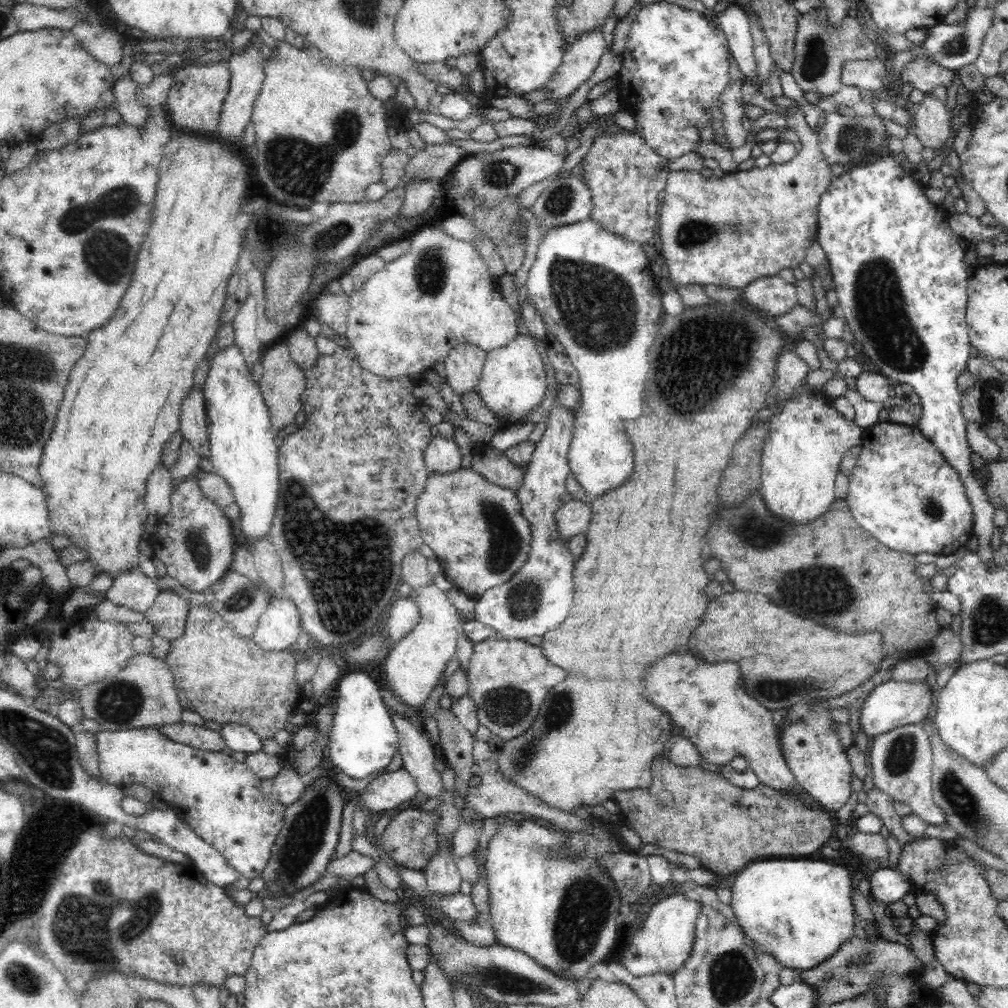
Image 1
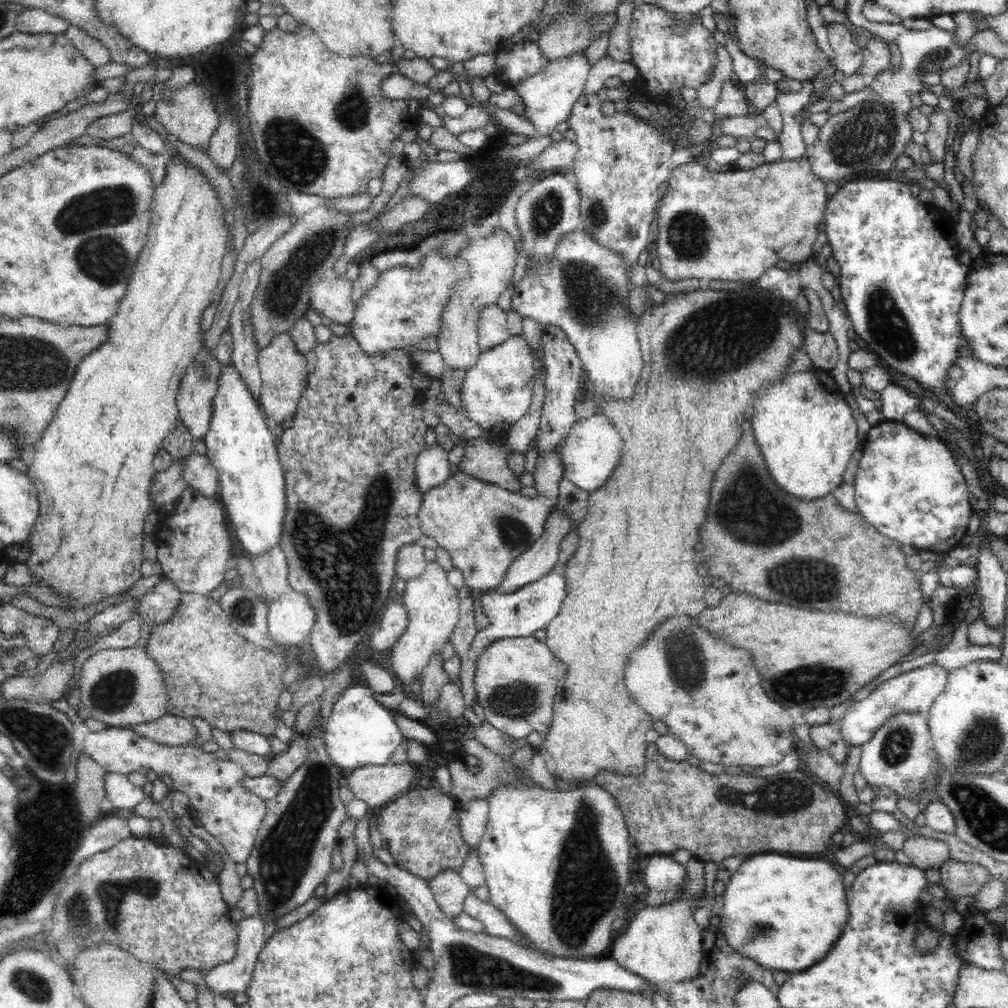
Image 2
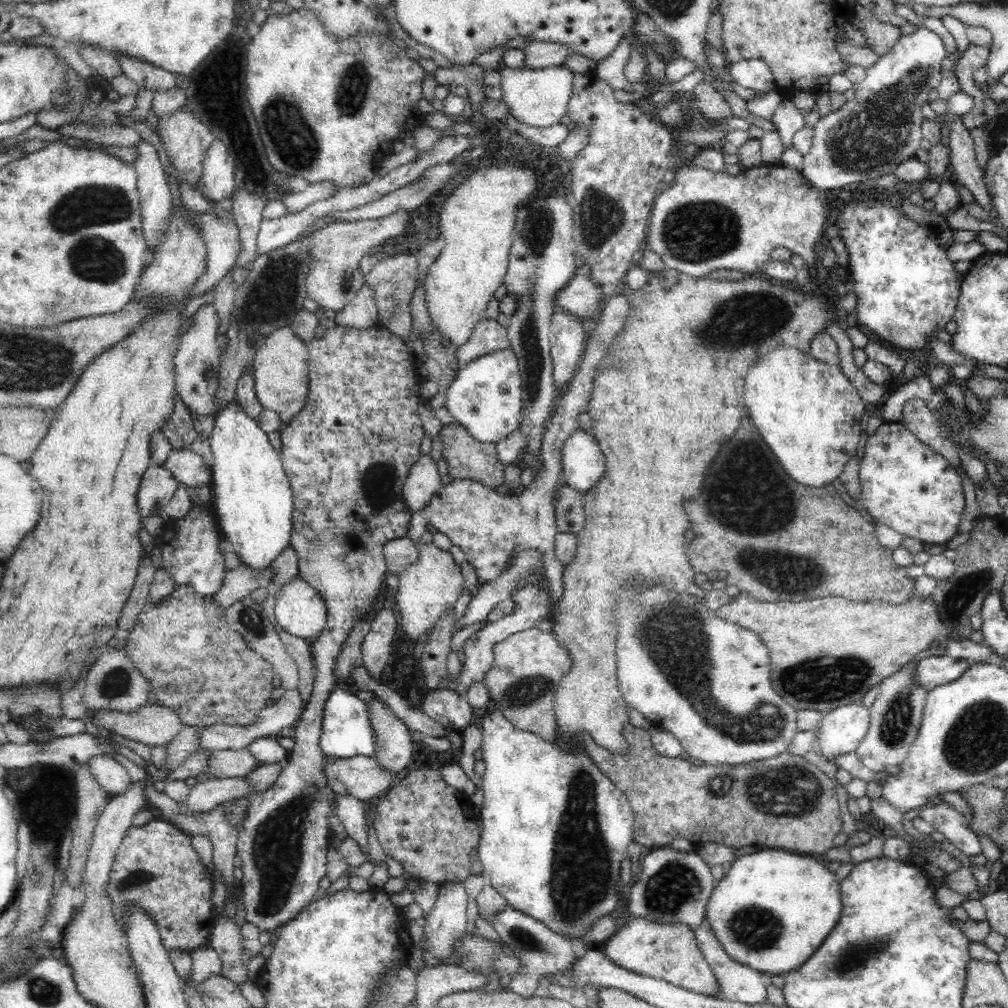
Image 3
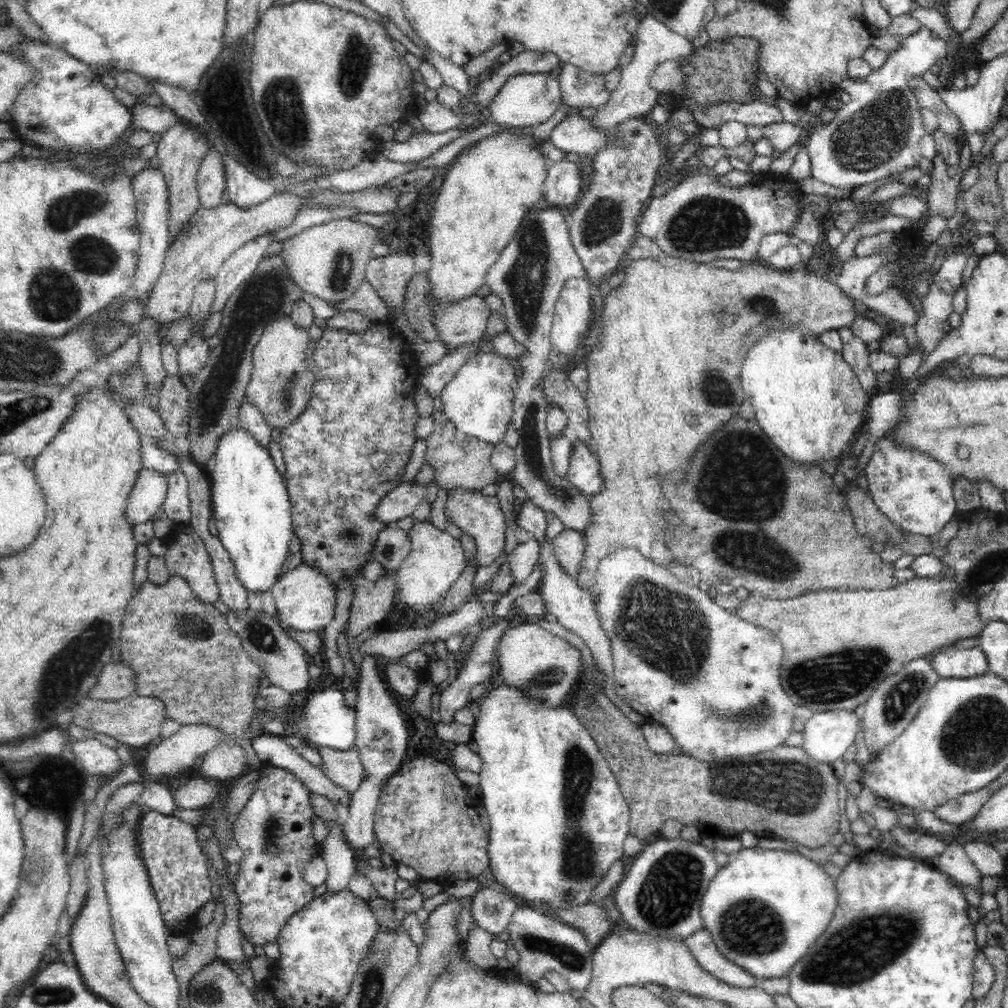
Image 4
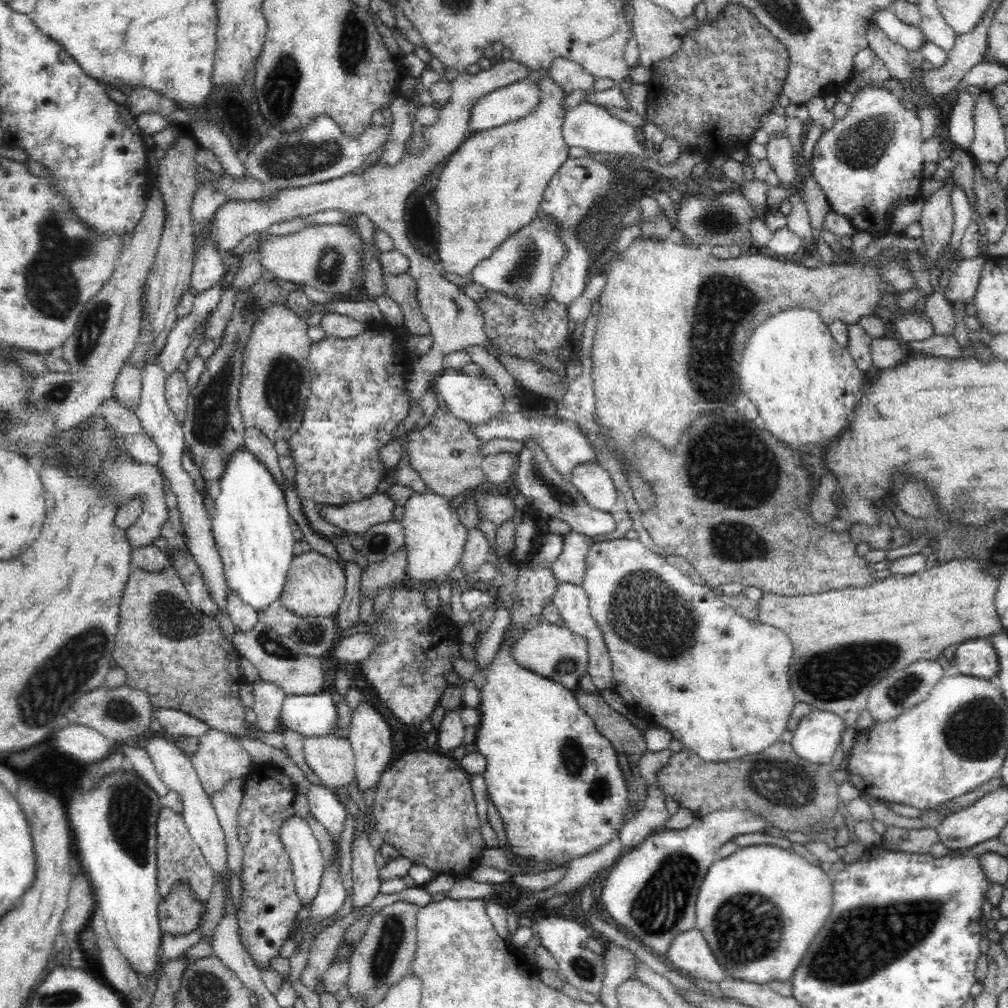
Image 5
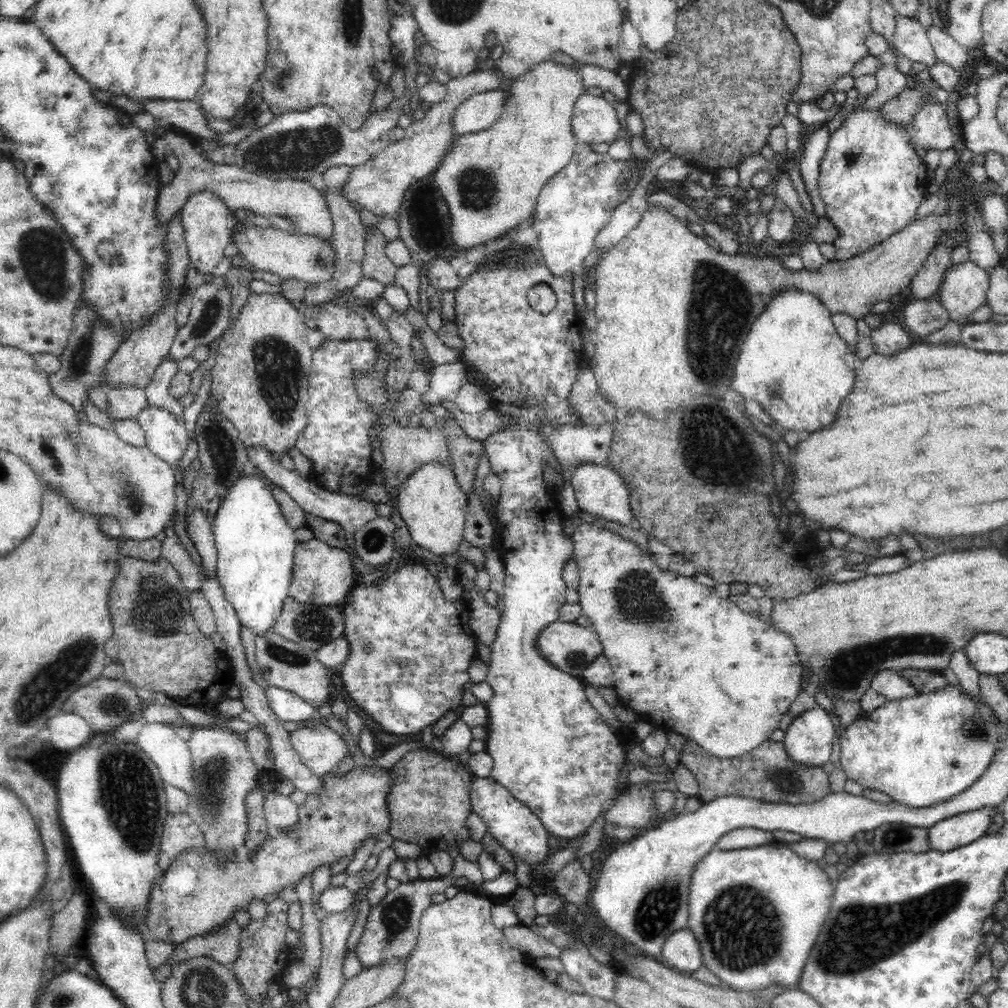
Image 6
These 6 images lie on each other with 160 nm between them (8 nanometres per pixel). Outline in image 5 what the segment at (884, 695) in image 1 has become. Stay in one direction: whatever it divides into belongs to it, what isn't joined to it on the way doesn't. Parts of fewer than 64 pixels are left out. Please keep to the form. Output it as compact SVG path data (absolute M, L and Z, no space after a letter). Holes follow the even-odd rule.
M990 637L970 639L956 648L950 660L954 672L979 679L990 679L998 674L998 657ZM813 709L800 720L791 745L798 756L814 764L829 764L842 740L845 720L830 711Z

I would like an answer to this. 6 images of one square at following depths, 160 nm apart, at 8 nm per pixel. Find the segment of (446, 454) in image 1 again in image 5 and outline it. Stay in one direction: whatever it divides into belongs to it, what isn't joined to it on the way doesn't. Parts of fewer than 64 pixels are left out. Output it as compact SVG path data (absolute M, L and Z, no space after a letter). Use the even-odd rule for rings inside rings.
M376 492L372 496L348 504L344 508L322 508L322 517L330 524L342 529L347 534L364 536L370 526L394 521L396 501L386 492Z

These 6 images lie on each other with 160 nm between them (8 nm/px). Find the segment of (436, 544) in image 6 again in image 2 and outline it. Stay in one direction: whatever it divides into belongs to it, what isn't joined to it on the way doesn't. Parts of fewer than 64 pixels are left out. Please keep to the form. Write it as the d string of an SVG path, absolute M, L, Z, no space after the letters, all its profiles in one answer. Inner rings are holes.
M428 563L419 577L406 583L404 606L408 613L408 626L392 648L388 668L392 669L404 686L409 687L408 691L404 691L408 698L412 697L413 691L419 691L422 671L434 657L443 652L459 621L458 591L448 583L446 573L438 563Z

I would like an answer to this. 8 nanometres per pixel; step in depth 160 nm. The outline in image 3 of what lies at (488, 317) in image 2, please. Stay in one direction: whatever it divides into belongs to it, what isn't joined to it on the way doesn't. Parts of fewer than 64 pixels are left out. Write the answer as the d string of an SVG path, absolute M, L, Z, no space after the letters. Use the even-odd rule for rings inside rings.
M483 318L476 324L468 342L453 351L456 357L455 366L462 369L471 360L496 352L496 350L502 350L502 348L508 348L508 346L511 344L507 328L502 327L494 318Z

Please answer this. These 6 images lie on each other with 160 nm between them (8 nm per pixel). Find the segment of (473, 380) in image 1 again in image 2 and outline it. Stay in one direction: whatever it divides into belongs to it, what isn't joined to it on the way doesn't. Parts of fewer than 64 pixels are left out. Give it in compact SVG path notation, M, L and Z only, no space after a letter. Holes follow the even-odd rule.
M500 226L488 238L472 238L468 248L459 252L459 257L469 264L469 279L455 286L455 293L442 313L442 326L437 340L438 352L451 371L468 372L478 362L481 348L478 347L478 312L484 304L497 302L499 296L510 286L514 274L516 251L514 240Z

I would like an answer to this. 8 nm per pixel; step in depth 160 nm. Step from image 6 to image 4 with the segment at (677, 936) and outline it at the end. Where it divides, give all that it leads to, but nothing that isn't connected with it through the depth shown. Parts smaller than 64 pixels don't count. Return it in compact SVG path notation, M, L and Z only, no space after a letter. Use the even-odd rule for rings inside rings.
M705 929L694 932L685 939L685 943L699 966L718 980L721 980L721 982L741 990L750 990L750 988L760 986L759 980L746 972L746 969L728 960L718 950L712 935Z

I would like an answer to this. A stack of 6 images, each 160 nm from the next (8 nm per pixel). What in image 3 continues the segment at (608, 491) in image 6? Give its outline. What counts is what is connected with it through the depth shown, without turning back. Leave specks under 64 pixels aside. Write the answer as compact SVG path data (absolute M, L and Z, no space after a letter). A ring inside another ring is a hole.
M578 428L563 445L562 468L565 481L582 493L599 483L606 459L593 431Z

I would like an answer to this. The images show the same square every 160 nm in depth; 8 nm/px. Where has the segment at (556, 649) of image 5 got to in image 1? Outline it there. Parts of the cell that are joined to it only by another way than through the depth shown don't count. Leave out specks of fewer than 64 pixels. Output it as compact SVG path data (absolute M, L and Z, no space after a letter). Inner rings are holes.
M485 639L475 643L466 673L469 680L467 695L476 705L478 722L490 729L492 735L496 735L505 741L516 738L532 724L534 716L538 714L542 700L546 700L548 692L566 678L566 672L562 668L552 666L544 657L540 647L516 639L495 641Z

